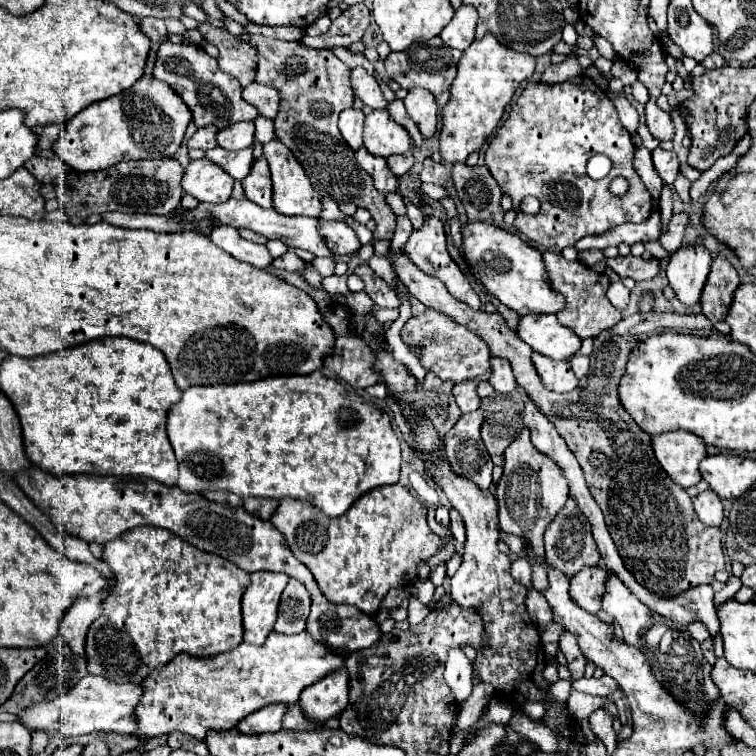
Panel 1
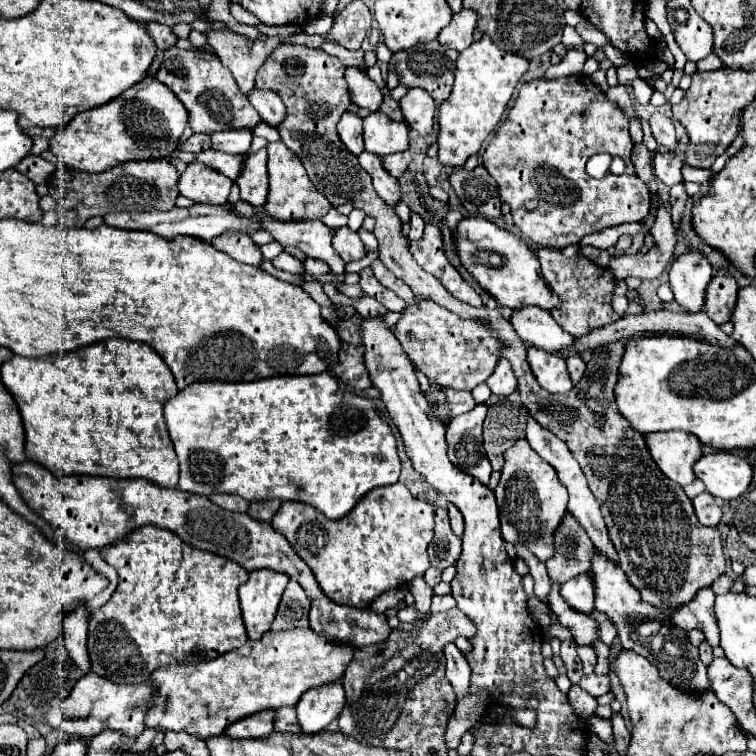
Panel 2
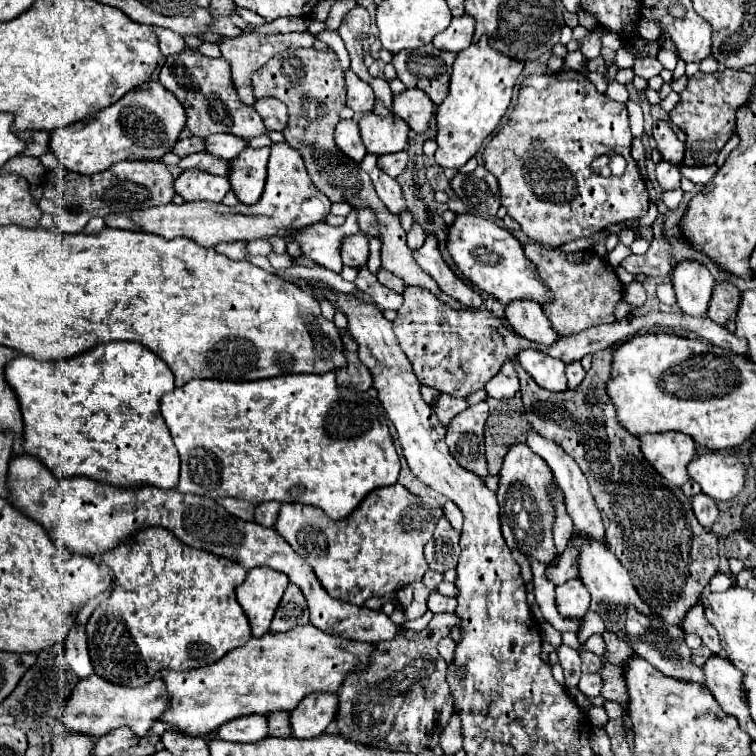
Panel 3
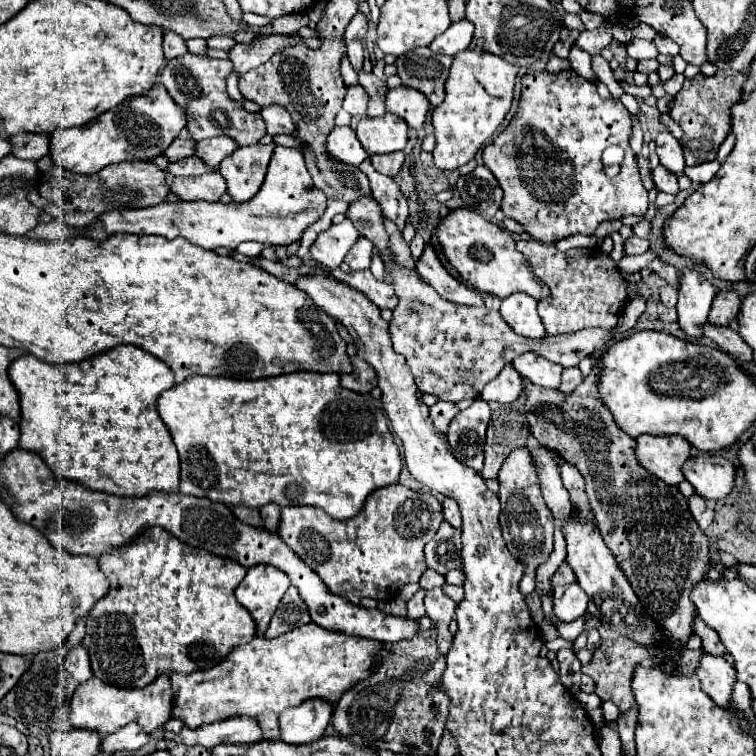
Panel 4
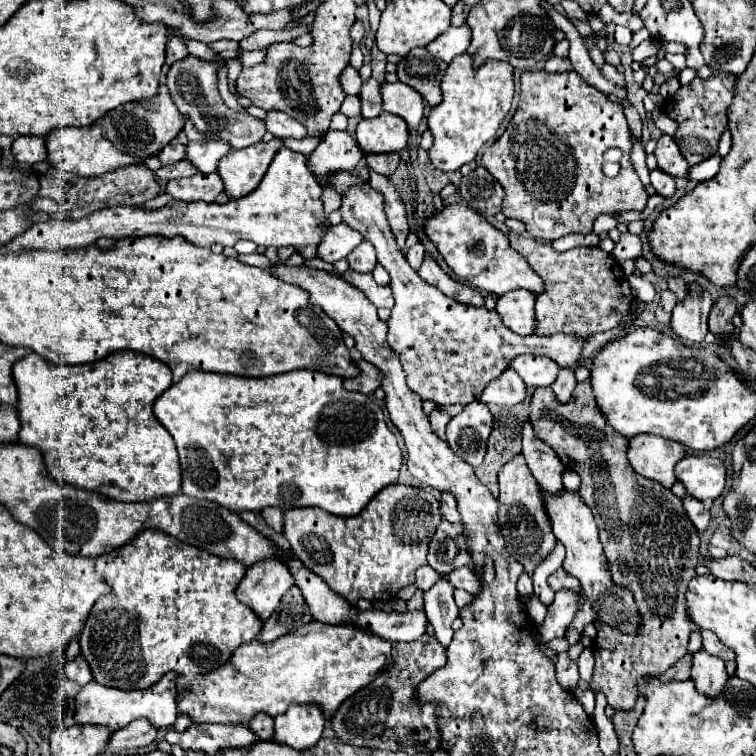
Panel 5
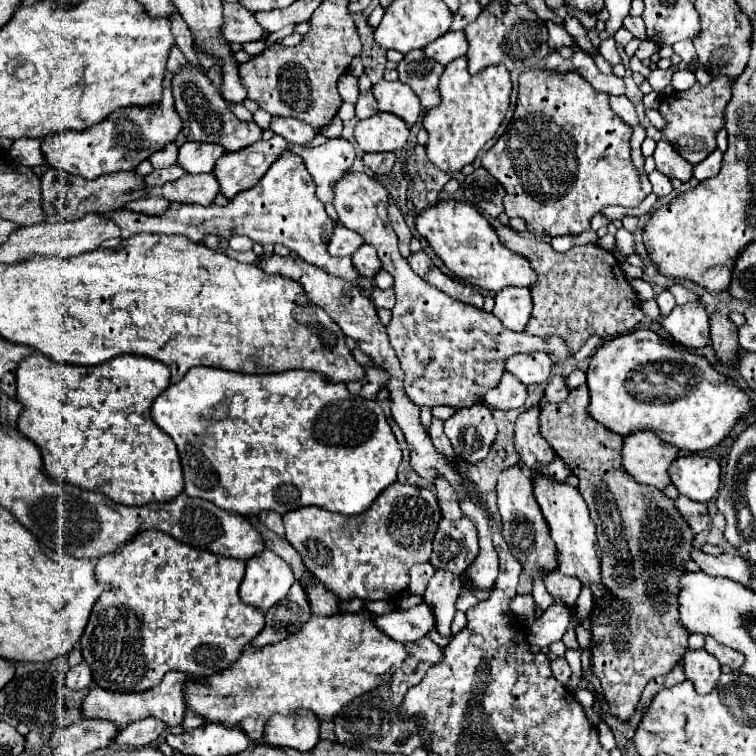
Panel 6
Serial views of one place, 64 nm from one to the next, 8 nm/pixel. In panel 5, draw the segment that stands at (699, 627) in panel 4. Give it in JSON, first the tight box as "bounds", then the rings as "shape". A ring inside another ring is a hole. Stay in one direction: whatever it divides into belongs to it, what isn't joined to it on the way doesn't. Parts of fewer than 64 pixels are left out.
{"bounds":[700,630,736,662],"shape":[[[704,630],[704,632],[700,632],[700,634],[702,634],[702,640],[704,640],[704,650],[706,650],[706,652],[710,652],[712,656],[718,656],[718,658],[724,660],[724,662],[736,658],[734,652],[730,652],[730,648],[726,648],[726,646],[716,638],[714,632]]]}

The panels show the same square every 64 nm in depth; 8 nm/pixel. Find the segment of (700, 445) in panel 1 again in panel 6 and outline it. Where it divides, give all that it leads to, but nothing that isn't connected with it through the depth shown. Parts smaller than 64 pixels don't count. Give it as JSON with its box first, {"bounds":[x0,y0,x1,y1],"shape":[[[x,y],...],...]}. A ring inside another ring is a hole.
{"bounds":[622,432,678,490],"shape":[[[636,432],[624,438],[622,468],[638,484],[664,490],[670,484],[668,466],[678,454],[678,448],[658,440],[654,432]]]}

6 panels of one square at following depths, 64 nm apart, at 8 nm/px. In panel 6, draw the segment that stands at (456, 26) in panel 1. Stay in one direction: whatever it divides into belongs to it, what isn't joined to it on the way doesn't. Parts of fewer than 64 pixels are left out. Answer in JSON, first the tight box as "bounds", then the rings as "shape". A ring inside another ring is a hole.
{"bounds":[424,32,468,66],"shape":[[[448,32],[442,38],[434,40],[432,44],[428,44],[424,48],[424,54],[432,60],[436,60],[438,64],[446,66],[448,62],[466,56],[468,50],[468,40],[464,36],[464,32]]]}

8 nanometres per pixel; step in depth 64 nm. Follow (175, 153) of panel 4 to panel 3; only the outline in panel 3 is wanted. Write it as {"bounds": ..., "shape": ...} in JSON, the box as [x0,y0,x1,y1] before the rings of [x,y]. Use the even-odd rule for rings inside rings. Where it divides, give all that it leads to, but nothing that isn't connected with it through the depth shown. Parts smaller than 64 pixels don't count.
{"bounds":[172,136,204,158],"shape":[[[190,136],[186,140],[178,140],[172,148],[172,152],[180,158],[184,156],[190,156],[190,154],[196,154],[196,152],[202,152],[204,150],[204,140],[198,138],[198,136]]]}

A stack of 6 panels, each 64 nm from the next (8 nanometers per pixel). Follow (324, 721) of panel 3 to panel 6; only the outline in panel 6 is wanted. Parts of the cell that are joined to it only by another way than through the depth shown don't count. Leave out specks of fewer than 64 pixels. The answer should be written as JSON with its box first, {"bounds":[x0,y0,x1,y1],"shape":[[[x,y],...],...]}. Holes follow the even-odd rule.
{"bounds":[262,712,320,752],"shape":[[[296,712],[296,716],[278,714],[268,718],[262,744],[308,752],[318,744],[318,734],[320,722],[312,712]]]}

